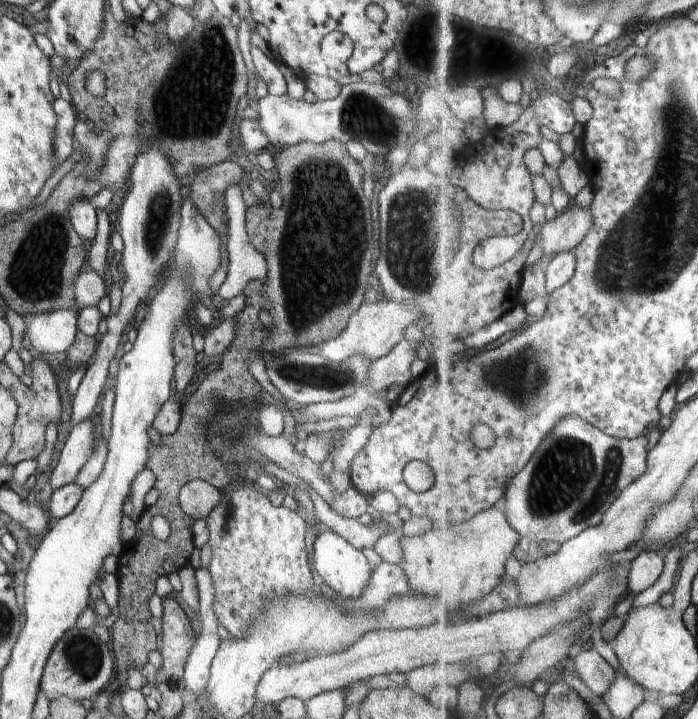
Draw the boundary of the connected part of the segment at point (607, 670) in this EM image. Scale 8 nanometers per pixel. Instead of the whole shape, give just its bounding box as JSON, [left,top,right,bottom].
[575,646,617,696]

